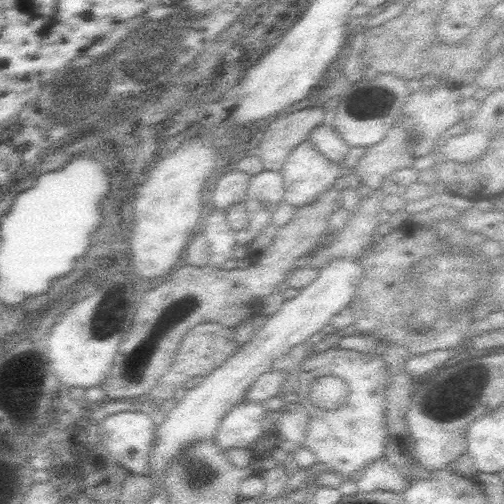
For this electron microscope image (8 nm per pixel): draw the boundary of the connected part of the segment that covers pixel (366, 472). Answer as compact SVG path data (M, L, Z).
M382 456L362 470L362 478L358 480L358 492L366 494L374 490L402 490L412 484L412 478L404 480L400 470L396 470L396 466L390 464L386 458Z

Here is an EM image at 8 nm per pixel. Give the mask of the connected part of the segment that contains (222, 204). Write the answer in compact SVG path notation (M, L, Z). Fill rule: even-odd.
M232 170L224 178L220 178L220 182L216 184L212 194L216 208L228 210L232 204L244 202L250 180L252 180L250 174L244 174L244 172L238 172L238 170Z

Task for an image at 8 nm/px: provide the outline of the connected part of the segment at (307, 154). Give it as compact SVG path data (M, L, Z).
M304 140L284 164L286 200L296 208L312 204L340 176L340 166L330 162L318 148Z

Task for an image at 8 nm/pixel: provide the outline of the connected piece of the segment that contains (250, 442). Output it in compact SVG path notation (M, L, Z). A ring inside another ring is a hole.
M242 401L224 418L216 436L216 444L220 444L224 451L257 450L258 442L270 434L266 428L268 420L264 420L266 414L272 412L264 412L264 404Z

